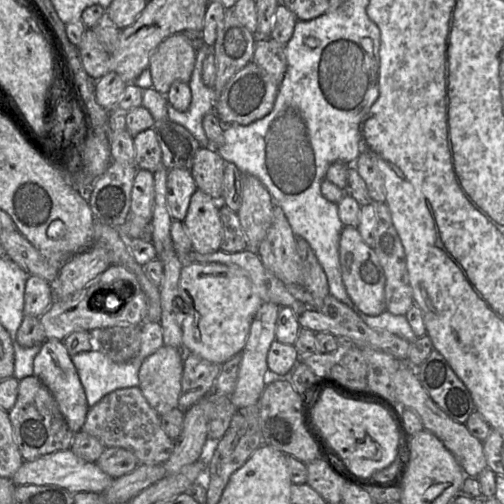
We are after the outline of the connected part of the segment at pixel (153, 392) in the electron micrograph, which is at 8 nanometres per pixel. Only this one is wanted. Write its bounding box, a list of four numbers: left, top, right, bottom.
[138,345,184,416]

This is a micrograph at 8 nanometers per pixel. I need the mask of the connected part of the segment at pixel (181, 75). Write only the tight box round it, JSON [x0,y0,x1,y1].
[150,33,196,96]

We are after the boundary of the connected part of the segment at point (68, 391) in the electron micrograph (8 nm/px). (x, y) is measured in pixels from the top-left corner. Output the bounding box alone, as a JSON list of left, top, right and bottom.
[33,339,89,434]

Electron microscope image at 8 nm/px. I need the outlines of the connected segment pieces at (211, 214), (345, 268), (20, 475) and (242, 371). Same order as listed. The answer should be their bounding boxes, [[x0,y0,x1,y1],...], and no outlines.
[[182,189,222,254],[339,226,386,316],[10,449,114,493],[229,302,280,411]]

